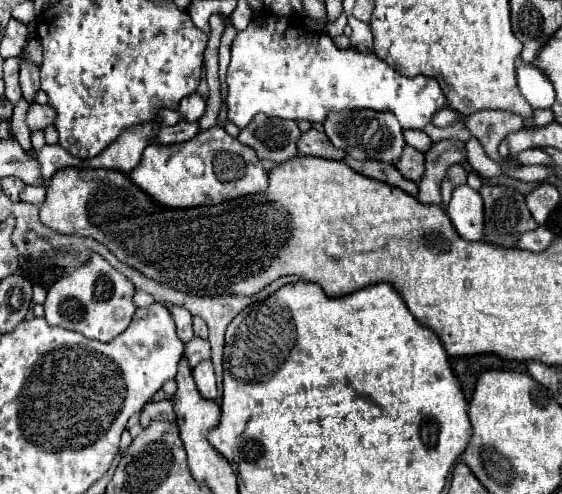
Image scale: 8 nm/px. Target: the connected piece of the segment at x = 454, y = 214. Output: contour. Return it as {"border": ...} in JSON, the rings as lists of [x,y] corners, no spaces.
{"border":[[[469,185],[453,189],[447,215],[463,239],[483,241],[483,199]]]}

